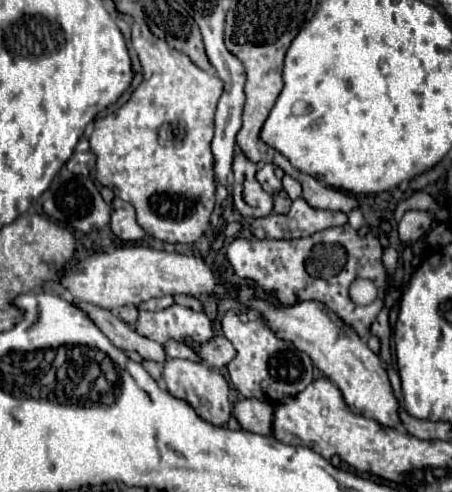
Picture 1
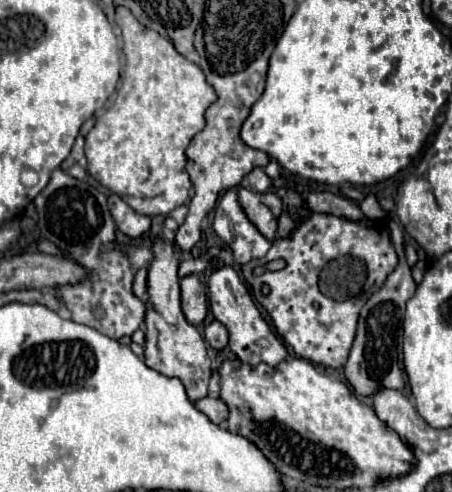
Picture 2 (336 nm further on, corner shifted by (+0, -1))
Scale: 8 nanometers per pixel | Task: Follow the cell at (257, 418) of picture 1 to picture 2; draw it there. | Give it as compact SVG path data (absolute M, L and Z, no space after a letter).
M204 397L204 399L196 401L194 405L204 415L208 415L216 425L226 427L226 415L228 415L228 411L226 411L226 403L222 403L222 399L218 399L218 397Z

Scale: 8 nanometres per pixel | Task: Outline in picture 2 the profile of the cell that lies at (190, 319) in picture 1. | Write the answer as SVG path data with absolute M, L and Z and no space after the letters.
M188 275L180 281L180 291L182 291L182 311L186 319L192 325L202 325L208 313L208 303L206 303L206 293L204 287L200 285L196 275Z

